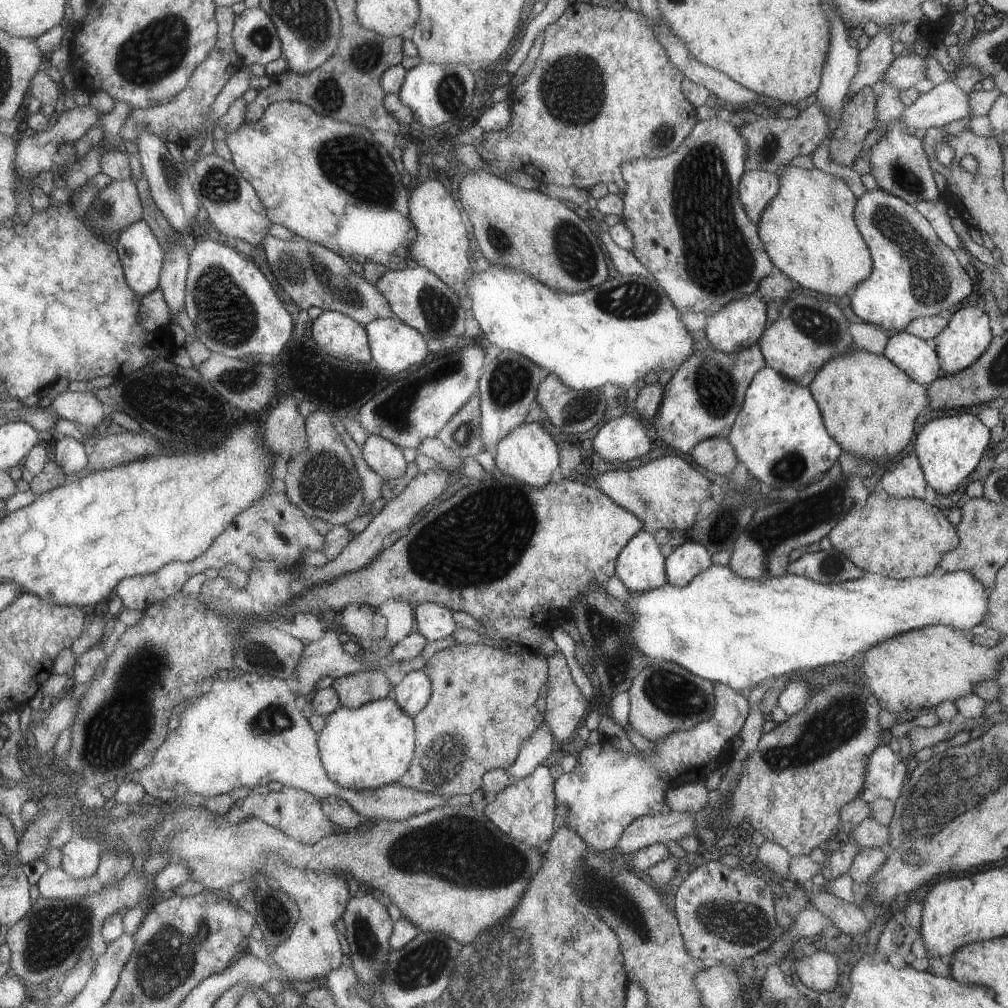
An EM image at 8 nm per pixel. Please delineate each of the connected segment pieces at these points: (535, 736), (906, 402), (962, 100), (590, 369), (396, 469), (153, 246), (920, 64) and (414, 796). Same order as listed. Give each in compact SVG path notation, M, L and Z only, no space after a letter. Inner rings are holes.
M543 721L543 724L530 734L527 742L523 743L518 756L515 757L514 764L509 765L505 772L512 781L526 777L535 770L537 765L551 761L557 750L558 747L554 742L550 728Z
M853 345L845 355L836 355L824 363L811 382L807 383L810 393L818 403L822 421L827 432L842 450L853 456L877 460L881 456L899 454L915 432L915 416L927 404L926 387L911 380L895 363L882 354L876 355Z
M942 81L905 107L898 121L915 129L942 127L969 114L967 94L951 81Z
M489 263L485 271L474 274L473 277L466 281L466 292L472 302L470 306L472 318L478 322L484 340L488 344L495 344L495 346L499 346L502 350L508 350L528 358L533 364L548 370L549 373L556 374L567 388L578 391L590 391L600 389L605 382L608 382L618 386L622 394L631 390L631 384L635 380L643 378L648 372L654 372L657 375L661 371L665 372L665 370L673 370L675 372L678 366L687 359L687 356L691 357L691 352L693 352L693 348L691 348L693 340L691 340L689 332L685 330L685 326L681 324L681 320L677 320L677 308L673 308L673 304L669 302L670 298L665 296L665 292L663 292L663 302L661 302L661 287L658 282L641 275L621 275L620 278L607 279L599 284L599 286L592 286L582 293L567 294L542 285L538 280L527 276L525 273L502 269L493 263Z
M369 435L361 448L367 466L383 481L401 478L406 471L402 448L377 435Z
M143 219L132 222L119 234L116 249L126 270L127 286L135 294L143 297L157 288L165 252Z
M920 55L896 56L887 70L884 70L881 82L887 81L895 88L913 87L915 82L925 76L925 59Z
M233 671L233 674L229 678L223 678L221 675L219 678L215 677L213 680L211 689L207 693L199 694L197 698L191 700L191 704L185 706L183 712L177 712L180 718L179 725L172 730L172 733L168 735L165 741L162 742L162 746L153 753L152 761L150 764L142 768L141 770L134 771L130 773L124 780L131 781L134 783L139 783L144 788L145 792L152 796L152 798L160 798L165 802L168 798L179 796L183 794L198 794L202 797L202 800L211 797L219 796L223 793L228 793L233 788L241 788L241 786L248 786L249 788L253 786L269 784L269 782L280 782L282 786L293 787L294 789L301 789L302 791L307 791L309 794L315 795L318 799L328 796L338 796L348 802L357 814L360 814L363 819L387 819L388 821L400 821L409 817L413 817L416 814L425 812L429 809L434 809L435 807L442 807L445 805L446 800L449 799L445 795L433 794L427 791L418 791L413 789L408 789L407 787L402 787L399 783L391 783L390 785L382 786L379 789L346 789L339 786L336 782L333 782L326 773L324 766L321 766L322 759L321 755L317 754L317 746L315 746L315 734L313 730L309 728L307 720L303 718L303 714L295 708L295 698L293 698L293 692L287 688L285 684L285 679L277 680L277 678L267 675L258 675L255 673L243 673L241 671Z

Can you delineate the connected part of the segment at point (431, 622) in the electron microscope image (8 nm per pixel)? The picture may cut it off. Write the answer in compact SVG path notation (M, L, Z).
M421 603L413 608L415 632L428 641L439 640L451 635L456 625L452 612L435 603Z

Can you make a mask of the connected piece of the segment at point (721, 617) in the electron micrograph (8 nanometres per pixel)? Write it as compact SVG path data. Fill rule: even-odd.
M712 565L709 569L702 571L693 578L689 585L684 587L674 587L669 583L665 586L661 585L658 589L645 591L642 593L633 593L629 591L629 598L622 602L628 613L632 616L632 631L630 632L630 643L634 649L637 649L643 656L646 656L652 662L659 660L667 660L671 663L677 663L679 666L687 670L691 670L691 674L699 674L702 679L708 681L723 683L738 691L743 695L755 687L762 680L772 680L778 675L788 672L795 672L799 669L816 669L823 668L826 664L836 667L839 662L852 658L853 655L871 649L875 645L879 645L883 641L887 641L891 637L895 637L901 633L907 633L913 629L922 629L927 625L945 625L952 629L961 631L971 628L977 631L980 623L983 622L987 614L989 592L982 585L982 582L969 571L962 570L957 572L940 572L925 575L922 577L909 577L906 579L892 579L882 577L875 573L865 573L862 577L849 579L840 583L823 584L813 582L805 577L797 577L796 575L783 574L781 577L773 577L768 579L744 579L736 575L734 571L727 565Z

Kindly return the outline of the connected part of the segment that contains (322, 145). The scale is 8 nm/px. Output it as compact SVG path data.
M275 101L267 106L259 120L227 133L224 143L239 174L261 198L272 223L281 224L296 237L334 251L347 262L362 266L366 262L379 263L392 271L406 268L405 258L416 237L416 230L407 218L407 190L389 153L373 140L367 127L324 117L297 101Z

